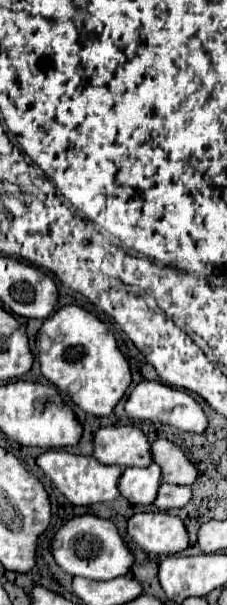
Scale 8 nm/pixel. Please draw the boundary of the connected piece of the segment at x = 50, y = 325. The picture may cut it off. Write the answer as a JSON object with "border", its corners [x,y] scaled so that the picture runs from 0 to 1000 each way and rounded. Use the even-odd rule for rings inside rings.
{"border":[[[269,506],[242,519],[198,526],[163,549],[154,575],[181,618],[383,684],[480,688],[577,635],[568,598],[524,582],[507,555],[436,526],[357,506]]]}

